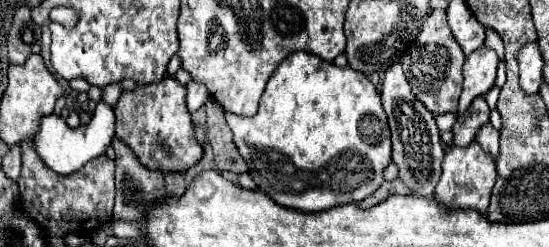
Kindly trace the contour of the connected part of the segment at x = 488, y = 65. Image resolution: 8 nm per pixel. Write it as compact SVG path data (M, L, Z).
M485 45L467 55L463 65L463 93L457 105L459 115L467 111L475 97L485 95L493 87L497 65L499 65L497 53Z

